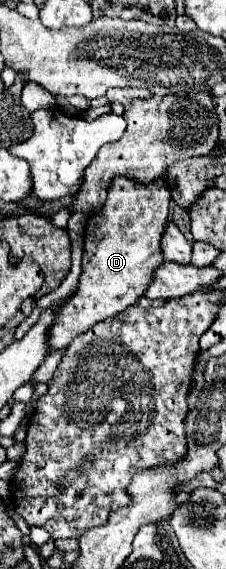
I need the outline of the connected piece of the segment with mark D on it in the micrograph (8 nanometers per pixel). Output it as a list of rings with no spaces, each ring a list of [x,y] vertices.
[[[124,175],[114,177],[114,181],[110,183],[110,189],[108,189],[106,205],[88,219],[86,235],[84,235],[82,277],[80,277],[76,293],[70,295],[66,299],[66,303],[60,307],[56,321],[50,329],[50,349],[52,351],[68,347],[76,335],[82,335],[96,323],[122,313],[124,309],[134,305],[146,293],[146,289],[154,277],[154,269],[158,265],[162,265],[162,261],[164,261],[162,249],[160,249],[160,239],[170,221],[170,201],[172,201],[170,189],[160,177],[158,177],[158,181],[150,181],[150,183],[134,181]]]

